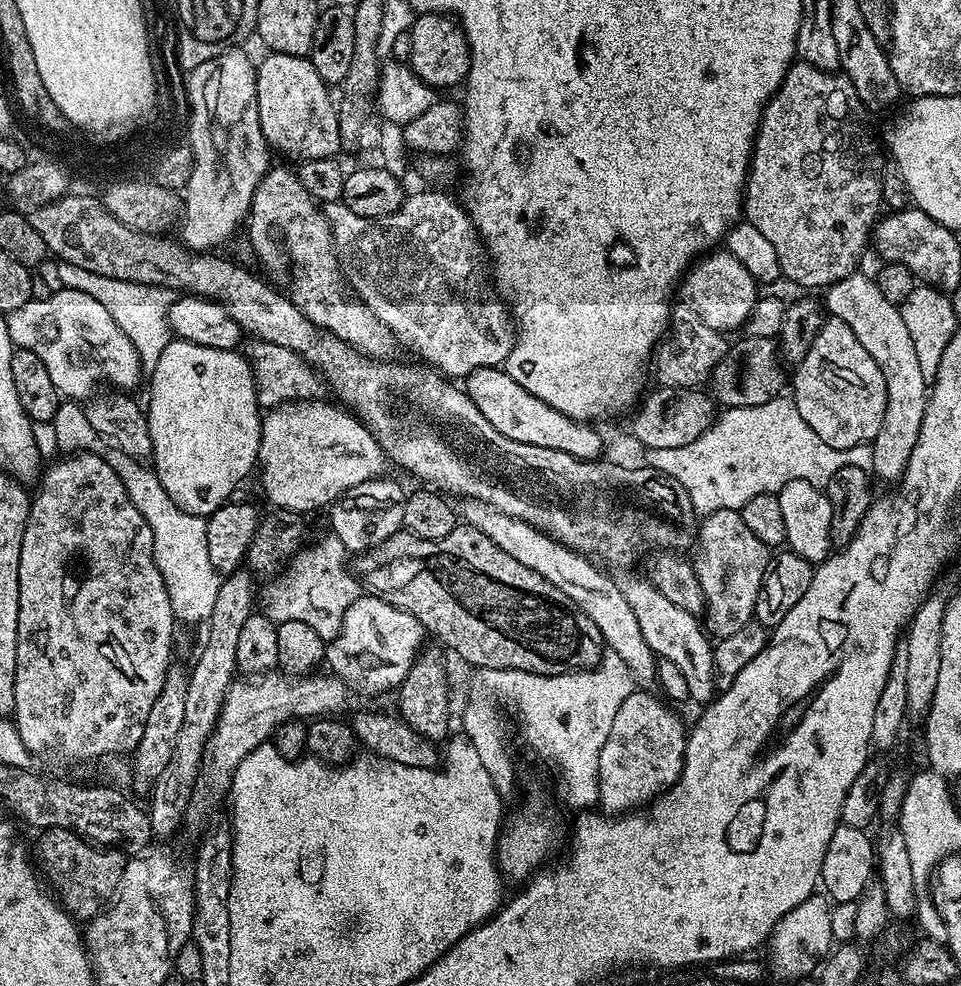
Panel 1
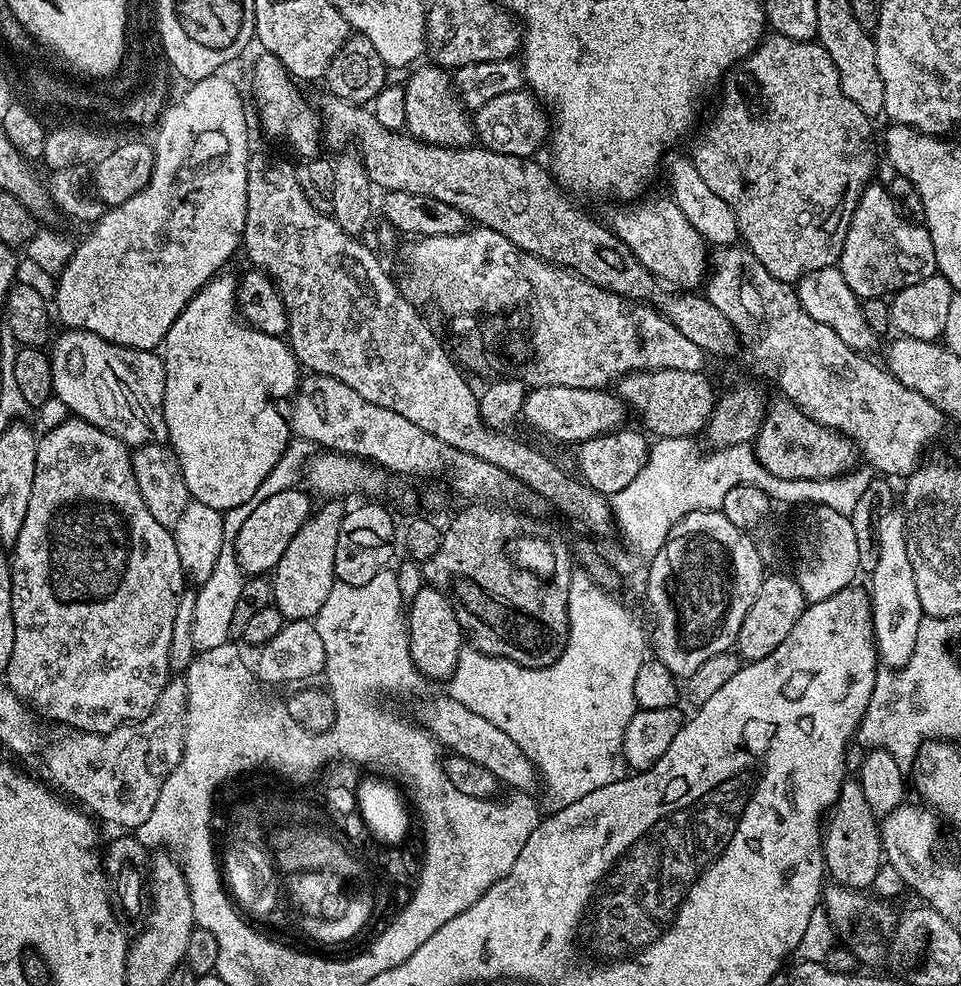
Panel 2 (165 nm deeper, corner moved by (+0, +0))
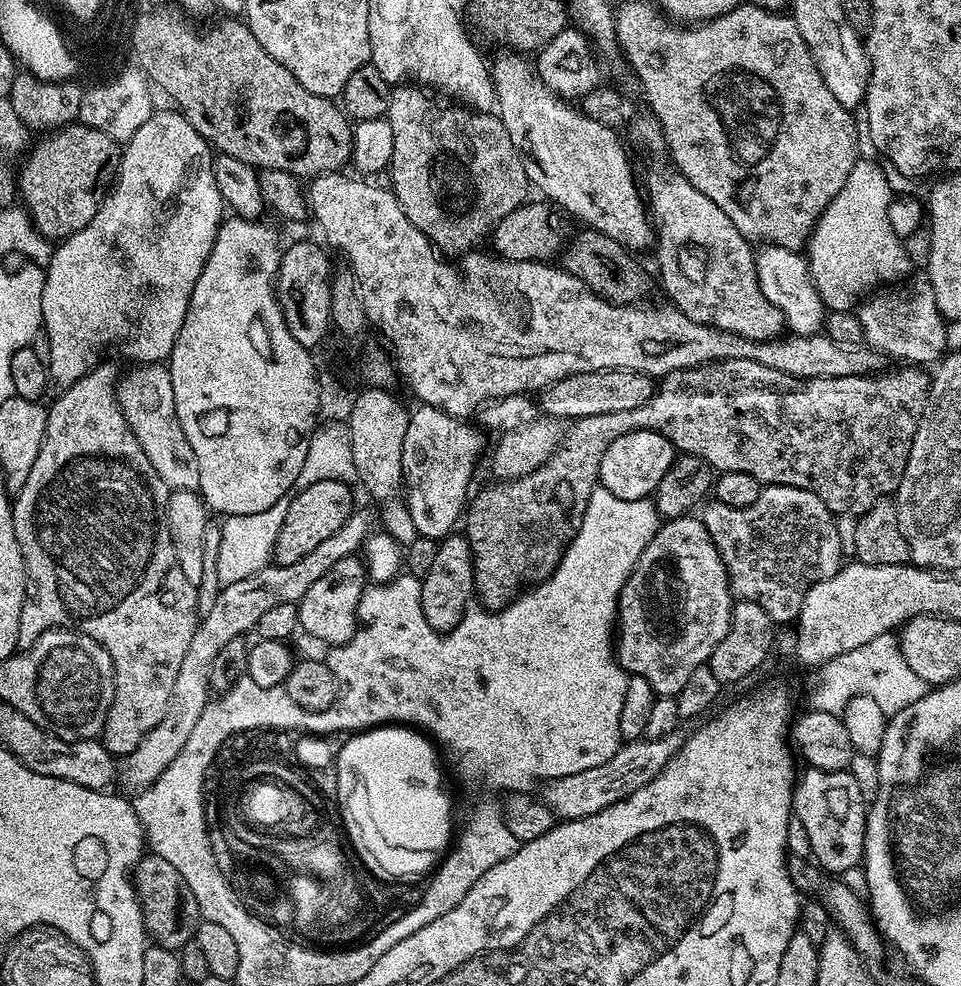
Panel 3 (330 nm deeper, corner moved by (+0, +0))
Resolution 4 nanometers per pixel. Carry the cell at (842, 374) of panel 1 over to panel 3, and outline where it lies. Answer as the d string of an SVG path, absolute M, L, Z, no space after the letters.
M675 170L652 172L648 176L648 188L646 184L646 207L654 229L660 284L668 295L665 297L682 310L686 318L694 318L694 322L738 334L747 340L774 340L785 331L784 315L776 306L770 306L766 294L762 294L762 286L758 286L753 245L740 233L738 226L702 194L702 190L694 190L687 178Z

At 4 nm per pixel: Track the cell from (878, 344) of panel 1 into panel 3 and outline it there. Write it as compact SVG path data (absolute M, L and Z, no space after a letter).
M766 244L755 253L755 258L758 286L762 286L762 294L766 294L770 306L776 306L784 315L787 331L793 336L817 335L825 327L826 309L809 279L805 257L795 248Z

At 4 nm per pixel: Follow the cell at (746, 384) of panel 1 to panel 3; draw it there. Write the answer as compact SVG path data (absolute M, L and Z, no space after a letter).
M606 370L570 374L553 384L547 384L538 393L538 408L545 417L561 422L590 418L590 414L614 414L621 410L635 410L651 398L653 377L630 370Z

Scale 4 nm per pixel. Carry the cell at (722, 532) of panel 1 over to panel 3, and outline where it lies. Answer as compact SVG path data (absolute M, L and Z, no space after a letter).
M689 514L679 516L676 520L664 520L663 523L661 523L660 528L654 534L654 538L646 546L646 550L642 550L642 554L630 574L630 578L622 586L620 600L616 603L614 658L620 663L620 667L623 668L629 676L646 678L646 682L650 682L650 686L656 691L657 697L671 696L675 698L678 696L686 682L689 681L690 674L698 667L707 665L708 659L714 654L714 646L718 646L718 642L722 642L722 638L726 638L726 630L730 626L730 618L732 617L734 597L732 587L728 584L728 571L722 562L722 558L718 554L718 546L714 546L710 534L706 530L703 519L696 517L695 520L694 517L695 515Z

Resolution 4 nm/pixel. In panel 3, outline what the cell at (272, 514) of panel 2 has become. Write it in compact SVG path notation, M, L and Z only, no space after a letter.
M320 481L307 487L306 490L295 493L273 548L272 554L275 563L302 562L302 558L306 558L306 554L310 554L310 550L314 550L322 542L326 542L326 538L330 538L330 534L342 530L342 526L352 517L354 511L350 489L352 488L342 481Z

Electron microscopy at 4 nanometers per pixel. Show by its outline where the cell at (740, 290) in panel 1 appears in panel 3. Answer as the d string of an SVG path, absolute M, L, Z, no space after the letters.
M511 50L501 53L501 56L490 64L492 85L496 87L498 115L506 126L506 134L510 134L510 142L514 142L514 146L524 158L524 169L529 181L535 187L537 184L544 195L541 197L547 198L557 209L577 216L591 231L602 233L606 238L621 244L627 251L640 254L647 244L649 247L653 243L654 229L641 185L640 188L636 185L636 176L632 173L628 152L620 141L621 133L615 128L602 126L602 122L594 122L594 118L580 111L579 107L550 91L536 75L531 59Z

